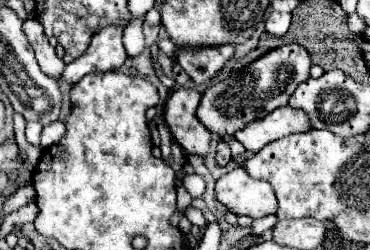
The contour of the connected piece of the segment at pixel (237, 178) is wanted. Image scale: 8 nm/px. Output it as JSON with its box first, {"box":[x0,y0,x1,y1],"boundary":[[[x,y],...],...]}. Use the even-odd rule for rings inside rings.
{"box":[216,166,276,218],"boundary":[[[240,166],[216,182],[216,198],[234,214],[246,214],[250,218],[264,218],[276,214],[276,196],[272,192],[272,186],[266,180],[256,180],[248,176],[248,172],[244,172],[244,168]]]}

